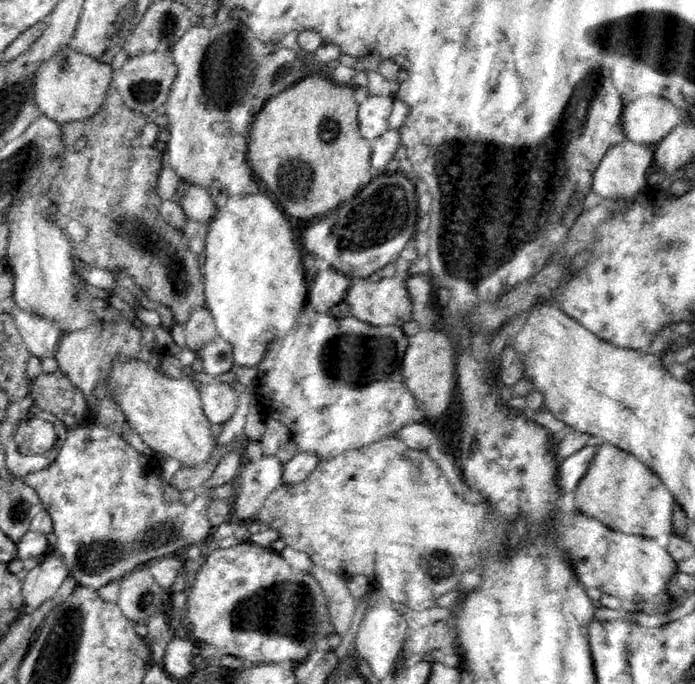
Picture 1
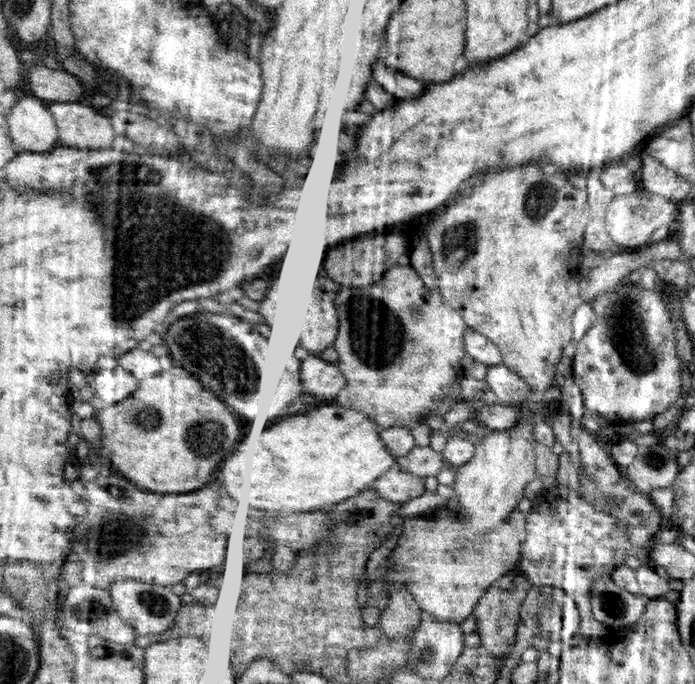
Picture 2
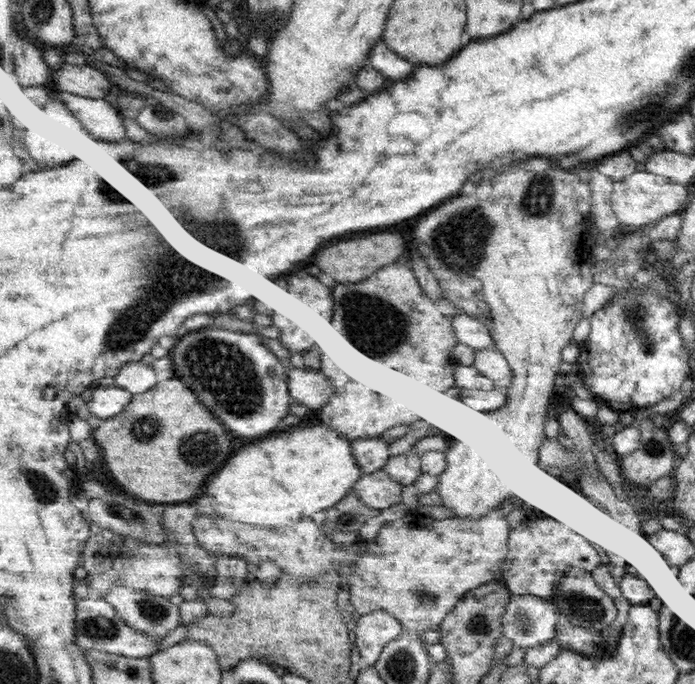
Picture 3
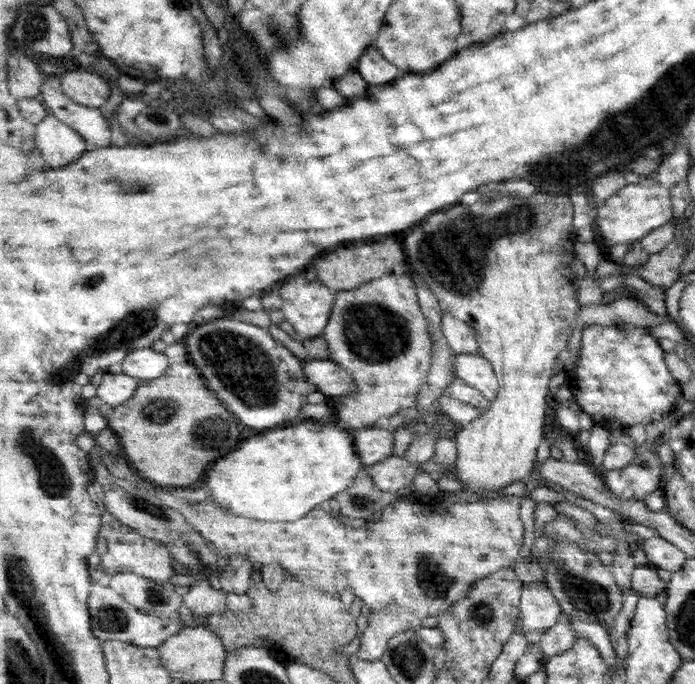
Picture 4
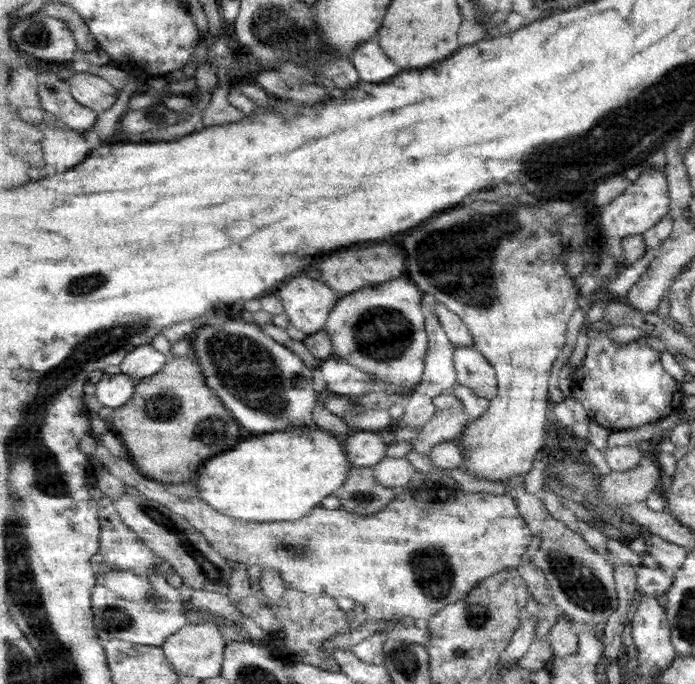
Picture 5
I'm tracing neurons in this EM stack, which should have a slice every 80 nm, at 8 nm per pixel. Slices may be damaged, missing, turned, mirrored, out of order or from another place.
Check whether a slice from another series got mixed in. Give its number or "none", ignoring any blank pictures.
none

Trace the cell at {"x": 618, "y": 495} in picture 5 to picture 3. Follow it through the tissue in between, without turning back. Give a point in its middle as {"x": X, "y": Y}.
{"x": 656, "y": 458}

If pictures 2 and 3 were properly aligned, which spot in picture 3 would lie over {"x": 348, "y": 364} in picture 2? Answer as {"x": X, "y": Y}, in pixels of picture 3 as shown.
{"x": 329, "y": 372}

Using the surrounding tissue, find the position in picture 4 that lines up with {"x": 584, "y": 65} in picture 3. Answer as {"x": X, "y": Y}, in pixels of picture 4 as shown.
{"x": 577, "y": 74}

